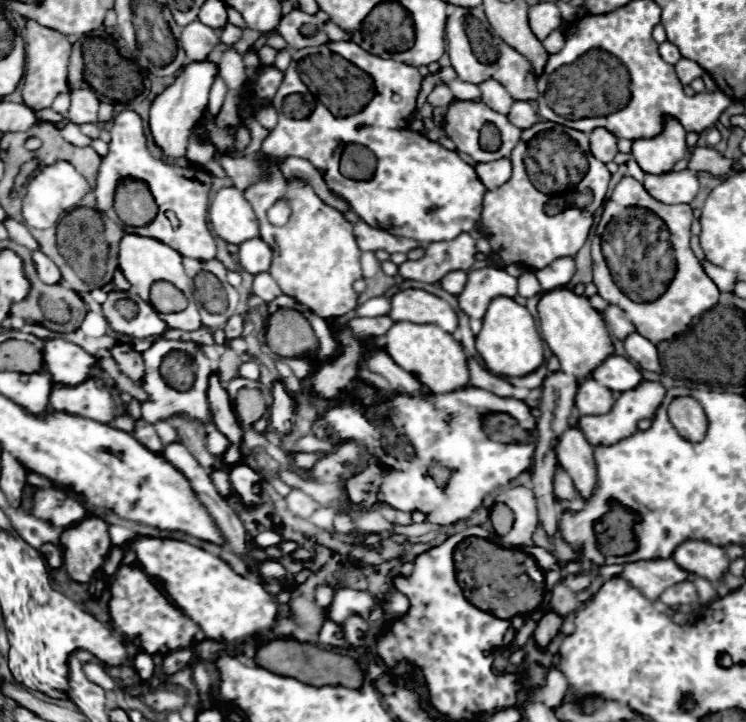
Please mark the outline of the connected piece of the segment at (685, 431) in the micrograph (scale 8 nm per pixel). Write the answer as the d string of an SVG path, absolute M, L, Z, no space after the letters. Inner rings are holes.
M676 397L668 407L668 417L674 429L688 441L702 441L708 419L702 405L694 397Z

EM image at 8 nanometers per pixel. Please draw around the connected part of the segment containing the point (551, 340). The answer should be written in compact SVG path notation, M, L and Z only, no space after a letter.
M558 287L544 291L544 295L538 301L538 317L540 317L540 329L542 337L552 349L552 353L560 359L560 371L584 377L590 375L608 355L614 353L614 345L610 341L606 323L602 315L590 305L586 295L576 295L570 287Z

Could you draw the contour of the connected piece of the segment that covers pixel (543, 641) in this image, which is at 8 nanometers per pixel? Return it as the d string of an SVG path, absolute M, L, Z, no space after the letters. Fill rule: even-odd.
M546 611L544 617L538 621L536 629L534 629L534 641L540 647L546 647L560 631L562 625L562 617L556 611Z

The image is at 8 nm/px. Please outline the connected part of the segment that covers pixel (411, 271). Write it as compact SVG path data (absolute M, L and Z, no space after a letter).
M462 233L452 241L438 241L426 247L426 255L420 261L404 261L398 265L402 279L438 283L446 273L462 269L470 271L476 261L476 241Z

